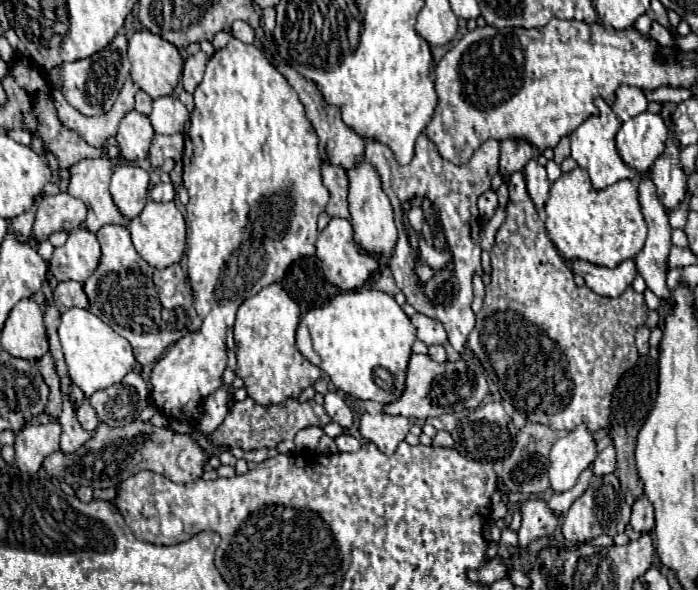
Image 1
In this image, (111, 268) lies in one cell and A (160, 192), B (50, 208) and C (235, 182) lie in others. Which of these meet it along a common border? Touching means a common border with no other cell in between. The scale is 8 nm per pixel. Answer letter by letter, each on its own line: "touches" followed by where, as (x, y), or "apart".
A: apart
B: apart
C: touches (186, 333)

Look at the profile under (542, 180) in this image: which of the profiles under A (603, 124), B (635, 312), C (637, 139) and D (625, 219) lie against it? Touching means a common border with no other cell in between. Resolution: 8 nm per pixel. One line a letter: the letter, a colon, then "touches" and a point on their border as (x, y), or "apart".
A: apart
B: touches (529, 194)
C: apart
D: touches (547, 198)

